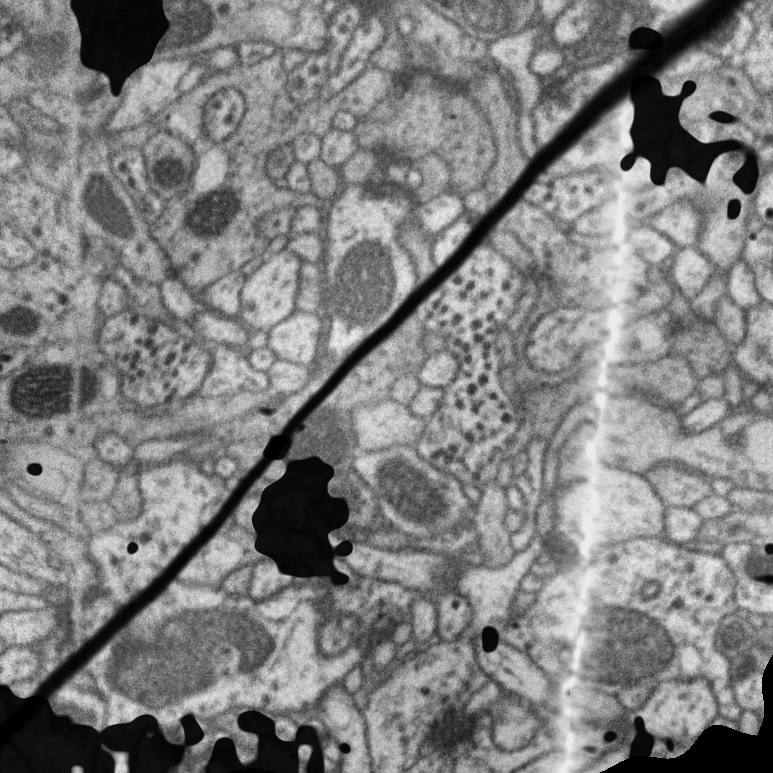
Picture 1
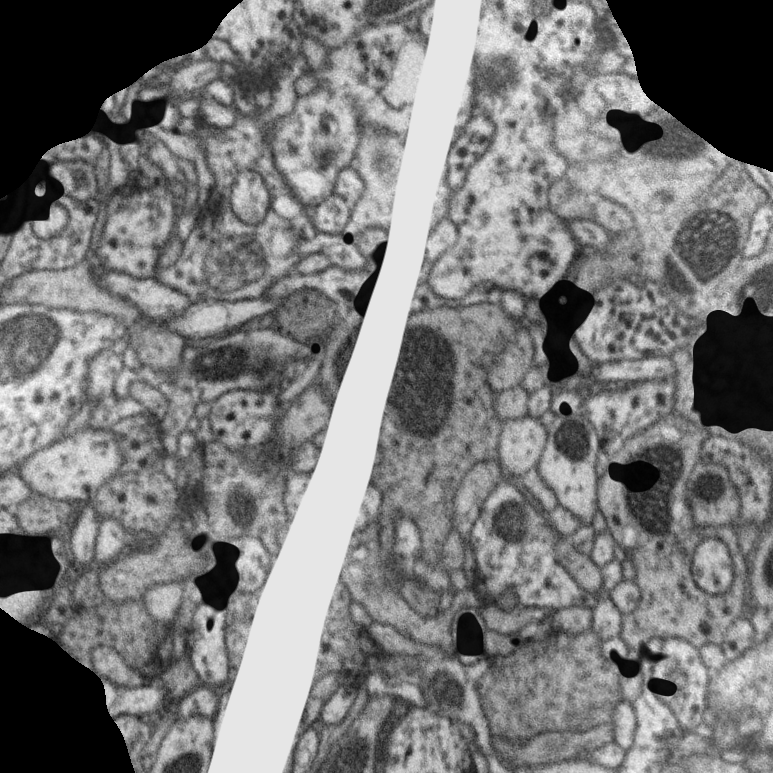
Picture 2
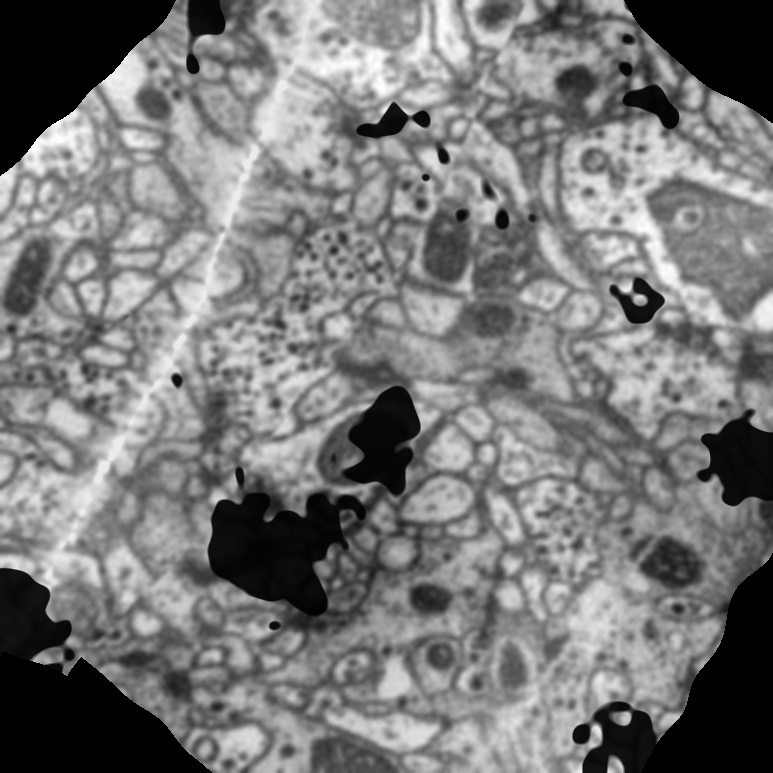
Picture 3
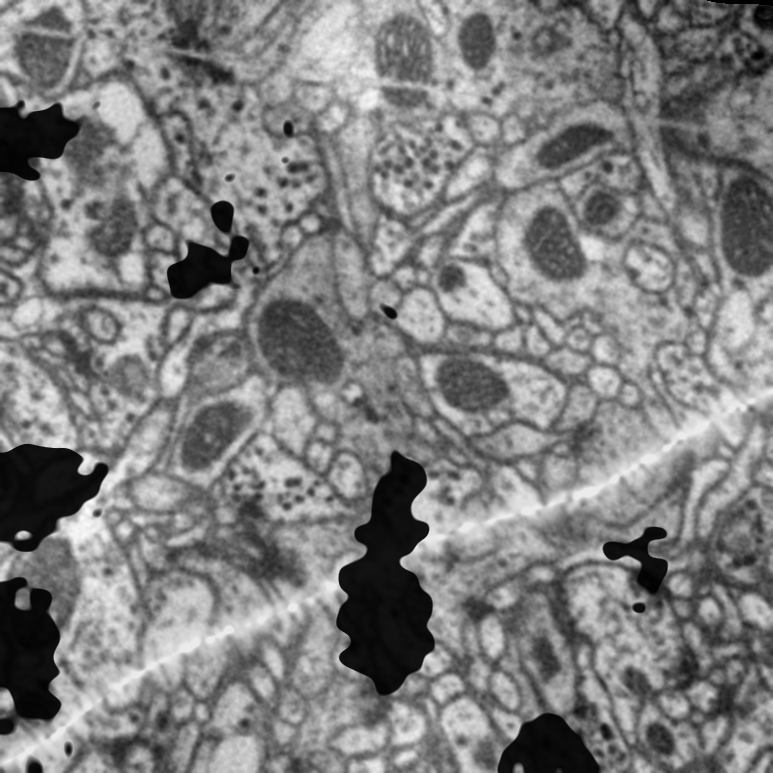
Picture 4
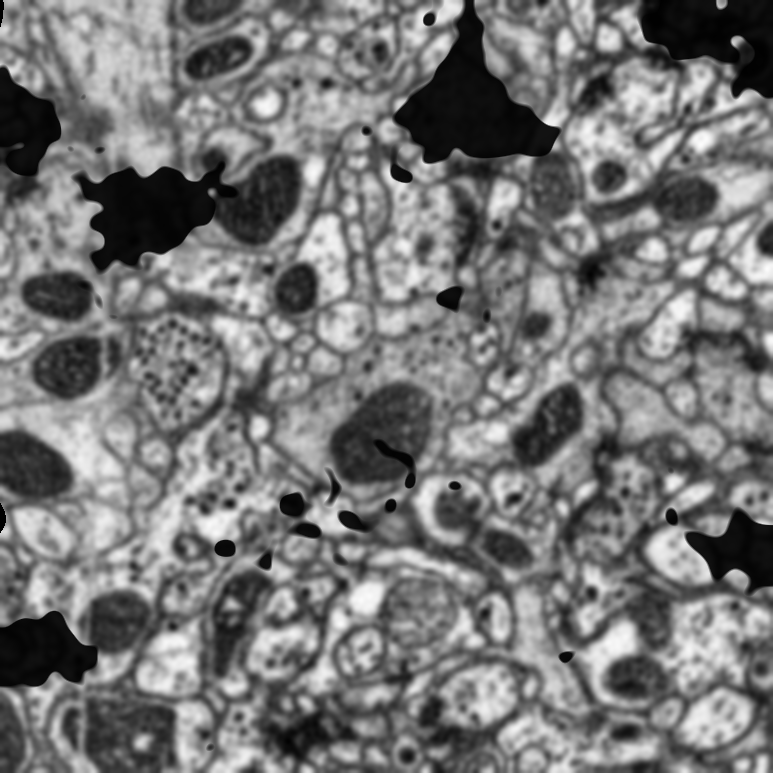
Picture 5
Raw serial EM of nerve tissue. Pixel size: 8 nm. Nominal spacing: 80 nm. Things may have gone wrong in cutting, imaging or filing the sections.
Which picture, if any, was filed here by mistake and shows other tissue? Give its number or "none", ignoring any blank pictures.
none

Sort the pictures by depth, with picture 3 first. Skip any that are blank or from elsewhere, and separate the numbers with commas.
3, 1, 4, 2, 5

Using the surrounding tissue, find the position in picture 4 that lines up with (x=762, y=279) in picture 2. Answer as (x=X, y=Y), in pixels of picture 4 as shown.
(x=466, y=37)

